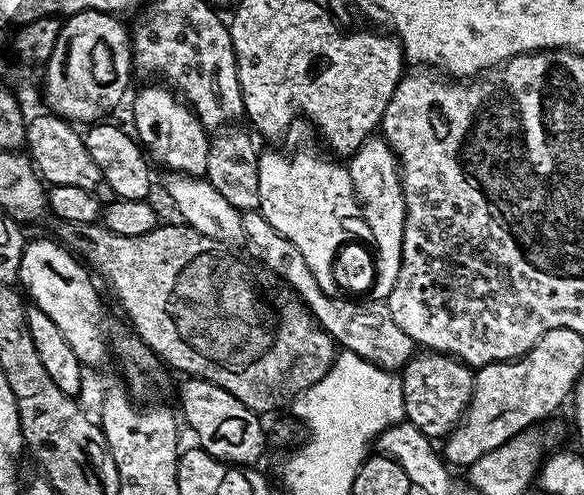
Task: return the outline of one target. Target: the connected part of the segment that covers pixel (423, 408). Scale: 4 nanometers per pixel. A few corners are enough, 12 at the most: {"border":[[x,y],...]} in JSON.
{"border":[[419,352],[401,371],[406,421],[432,440],[463,420],[475,370]]}

